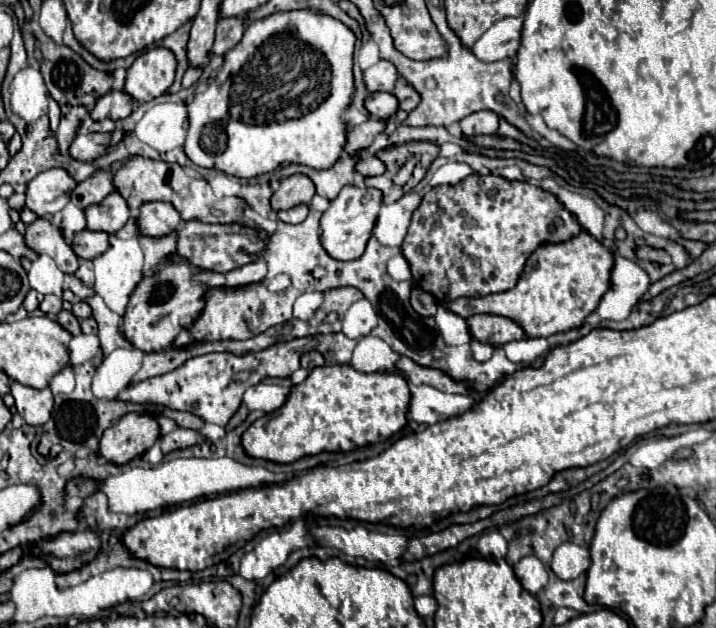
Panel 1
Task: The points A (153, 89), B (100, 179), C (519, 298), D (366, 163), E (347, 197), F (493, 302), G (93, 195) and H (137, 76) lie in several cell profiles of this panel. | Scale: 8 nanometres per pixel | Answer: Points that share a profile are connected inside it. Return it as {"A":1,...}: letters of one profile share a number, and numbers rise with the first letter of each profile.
{"A":1,"B":2,"C":3,"D":4,"E":5,"F":3,"G":2,"H":1}

